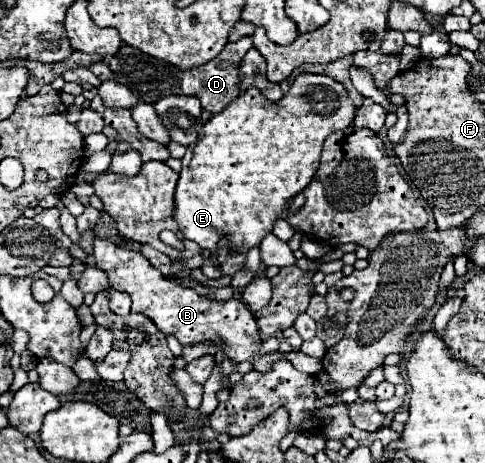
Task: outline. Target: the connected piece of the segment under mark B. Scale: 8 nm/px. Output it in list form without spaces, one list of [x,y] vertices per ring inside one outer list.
[[[94,239],[96,265],[106,271],[110,283],[118,291],[126,291],[132,299],[132,311],[146,315],[164,335],[174,335],[180,345],[216,343],[228,359],[250,361],[262,345],[254,313],[238,299],[214,301],[200,297],[194,289],[182,287],[174,279],[166,279],[140,251],[116,247],[108,239]]]

